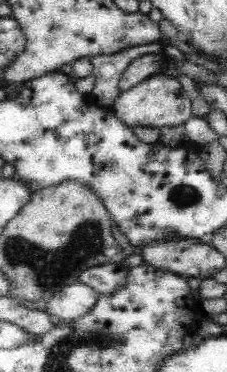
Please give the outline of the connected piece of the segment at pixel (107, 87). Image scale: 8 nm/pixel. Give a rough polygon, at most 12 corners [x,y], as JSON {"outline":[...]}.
{"outline":[[161,42],[113,55],[83,57],[93,65],[92,96],[110,108],[129,65],[144,54],[164,53]]}

